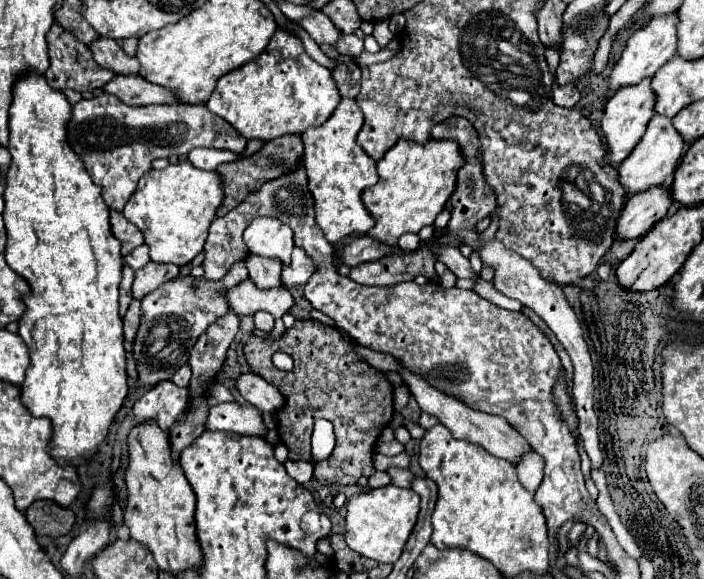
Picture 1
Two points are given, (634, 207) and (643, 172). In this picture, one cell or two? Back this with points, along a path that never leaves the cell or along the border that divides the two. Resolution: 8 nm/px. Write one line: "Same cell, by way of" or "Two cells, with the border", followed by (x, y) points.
Two cells, with the border (631, 196), (635, 194), (640, 194), (641, 192), (646, 192), (647, 190), (653, 188), (653, 186), (667, 186)

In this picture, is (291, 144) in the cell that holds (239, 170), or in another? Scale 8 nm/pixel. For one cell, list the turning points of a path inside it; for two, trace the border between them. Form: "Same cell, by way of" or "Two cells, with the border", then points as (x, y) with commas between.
Same cell, by way of (265, 152)

